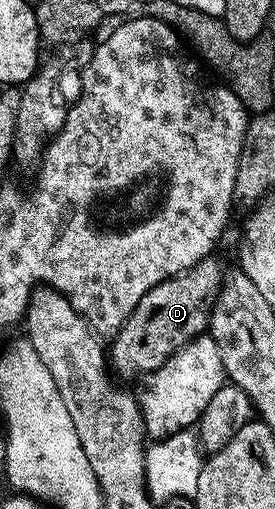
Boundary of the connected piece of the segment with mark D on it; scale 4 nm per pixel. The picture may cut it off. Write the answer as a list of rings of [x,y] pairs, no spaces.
[[[211,255],[200,259],[200,263],[191,269],[185,269],[152,287],[152,291],[148,291],[148,295],[136,303],[132,315],[128,315],[108,345],[108,361],[115,374],[118,372],[126,381],[133,377],[145,378],[190,341],[207,332],[210,312],[214,310],[224,284],[224,268],[216,258]]]

